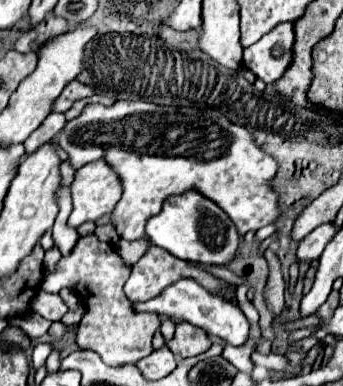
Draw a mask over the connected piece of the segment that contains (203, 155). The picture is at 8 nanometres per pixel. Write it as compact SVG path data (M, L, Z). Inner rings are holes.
M117 100L111 106L87 104L77 118L65 124L57 136L57 144L65 148L73 170L79 170L95 160L105 160L121 178L123 196L111 214L111 224L125 240L145 238L147 218L159 212L167 196L185 192L187 188L199 188L203 196L215 200L229 214L241 236L249 230L257 232L279 216L277 194L271 190L271 180L277 172L275 160L257 148L253 136L243 126L231 124L221 112L215 110L157 106L145 100Z

